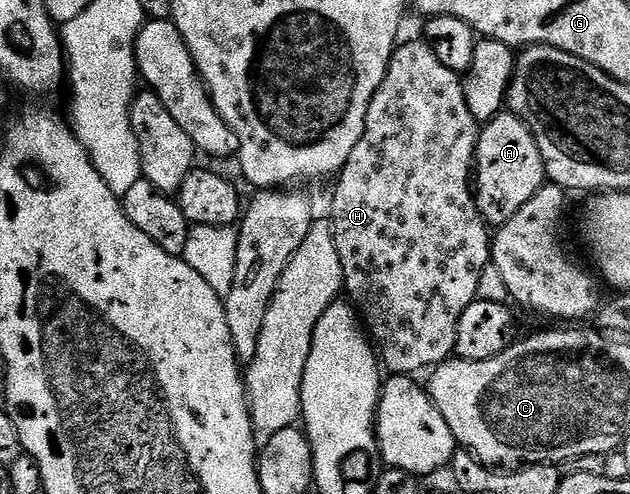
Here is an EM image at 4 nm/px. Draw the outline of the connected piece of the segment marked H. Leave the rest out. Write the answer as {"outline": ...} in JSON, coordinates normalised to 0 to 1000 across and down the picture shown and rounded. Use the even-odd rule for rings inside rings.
{"outline":[[[673,81],[649,83],[644,91],[643,85],[632,89],[617,121],[614,152],[602,184],[595,184],[592,206],[583,225],[576,281],[563,289],[563,306],[557,306],[551,330],[533,360],[537,366],[529,383],[529,439],[525,437],[532,508],[538,508],[544,540],[546,591],[567,628],[584,680],[595,692],[603,729],[619,757],[662,759],[667,747],[686,749],[702,731],[711,731],[721,721],[729,646],[735,630],[741,630],[741,621],[748,621],[748,613],[757,607],[760,557],[767,557],[767,540],[779,534],[779,464],[757,425],[754,383],[748,372],[754,350],[759,275],[760,249],[754,233],[748,233],[748,217],[741,217],[738,174],[727,148],[703,136],[703,128],[697,128],[697,111],[690,111],[687,97]]]}

